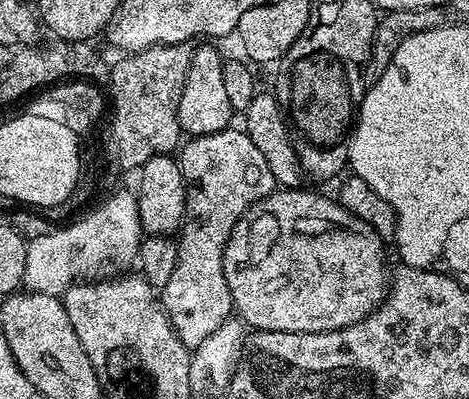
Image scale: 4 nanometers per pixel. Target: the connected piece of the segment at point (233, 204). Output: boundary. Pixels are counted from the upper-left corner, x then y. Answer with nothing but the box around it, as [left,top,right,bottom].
[160,128,276,351]

